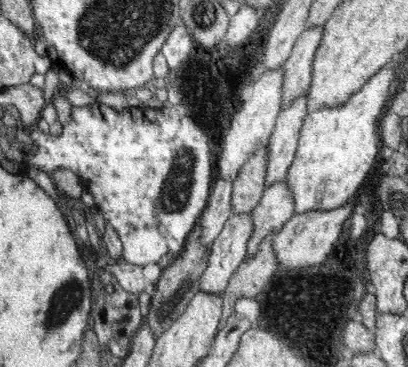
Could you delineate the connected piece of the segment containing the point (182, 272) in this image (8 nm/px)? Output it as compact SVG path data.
M195 232L191 233L180 254L169 263L168 267L166 266L164 271L162 270L158 281L154 284L149 311L143 318L141 326L150 327L157 337L168 330L177 318L180 318L192 297L199 293L201 275L208 267L210 256L210 249L206 249L201 236Z

